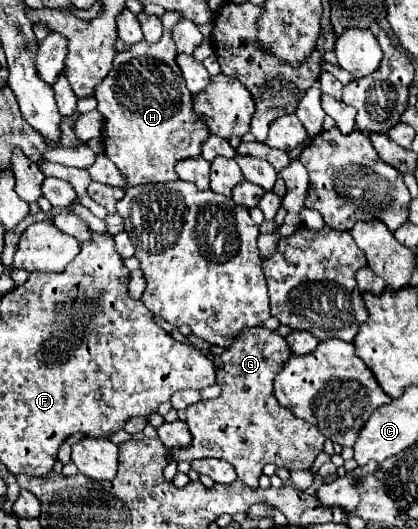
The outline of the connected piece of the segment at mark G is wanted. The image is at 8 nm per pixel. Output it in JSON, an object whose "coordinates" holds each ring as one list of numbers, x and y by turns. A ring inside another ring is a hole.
{"coordinates":[[254,327,246,337,234,341,234,349,224,349,220,357,214,357,216,383,222,387,222,395,218,399,198,401,186,409,192,443,180,451,172,451,172,459,188,463,204,457,226,459,250,487,258,487,258,477,268,463,282,467,286,463,284,459,290,459,292,471,308,469,322,451,326,437,314,425,294,417,288,409,278,405,272,393,274,375,290,355,280,335,270,329]]}

